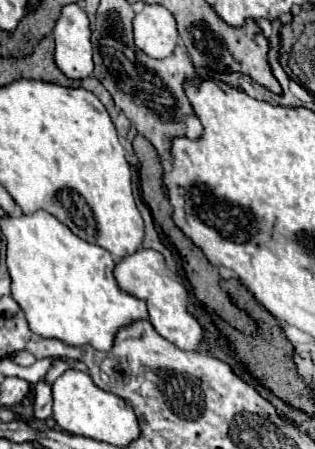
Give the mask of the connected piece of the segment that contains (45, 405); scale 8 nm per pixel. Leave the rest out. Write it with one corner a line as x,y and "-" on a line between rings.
39,381
35,385
35,419
45,421
51,415
53,399
51,399
51,385
47,381

